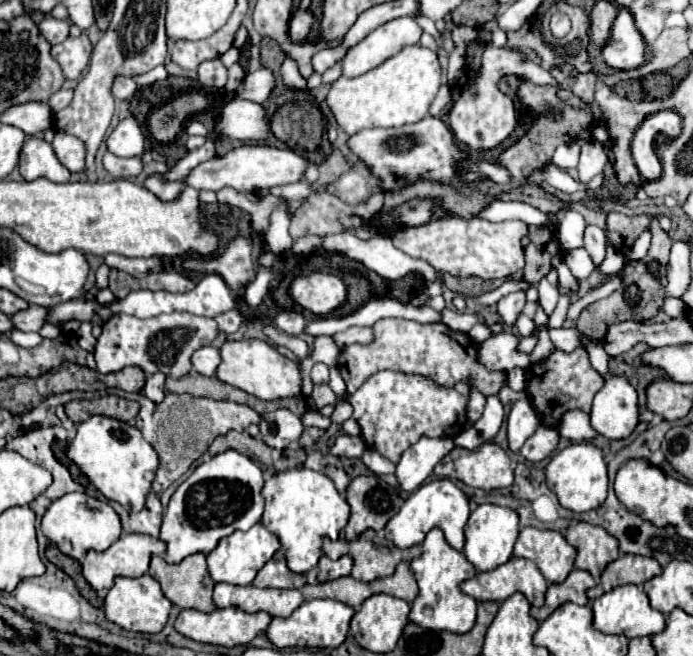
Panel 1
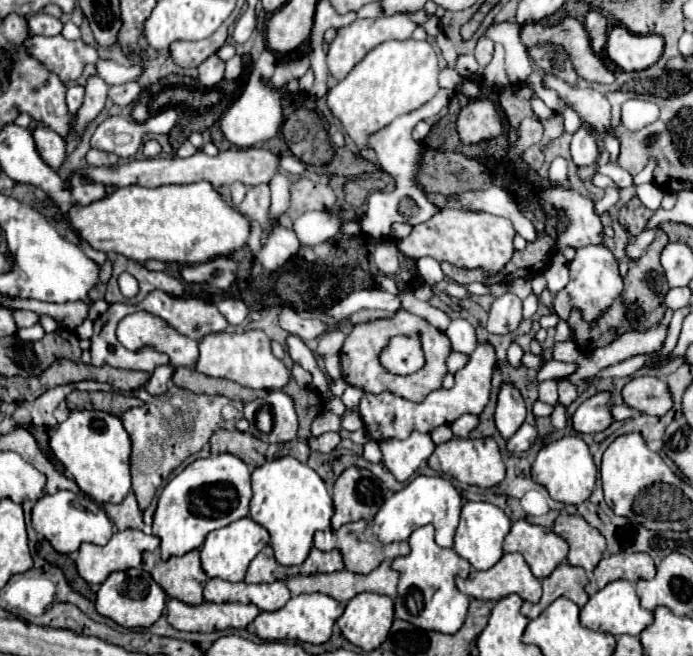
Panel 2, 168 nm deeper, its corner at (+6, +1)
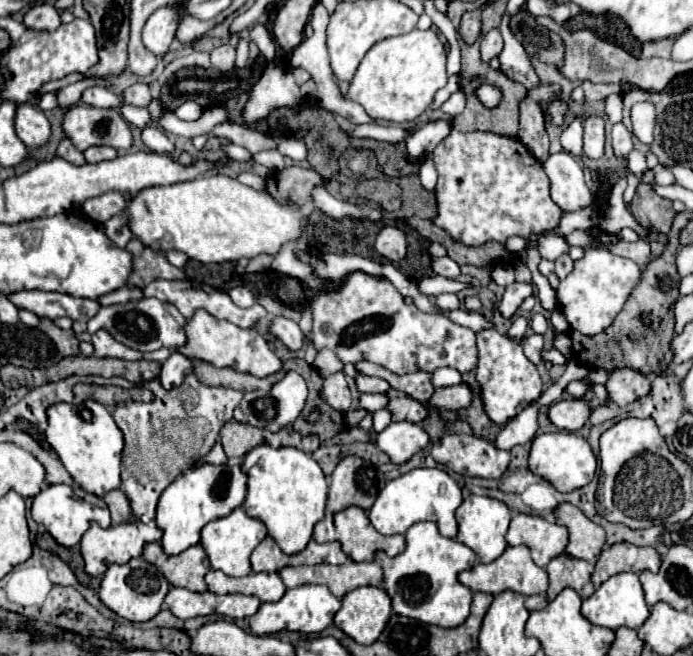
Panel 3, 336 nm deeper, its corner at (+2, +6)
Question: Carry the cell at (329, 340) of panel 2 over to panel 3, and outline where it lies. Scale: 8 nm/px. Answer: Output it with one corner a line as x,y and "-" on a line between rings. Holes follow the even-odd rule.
321,349
313,361
313,367
315,371
321,375
321,377
327,377
327,375
333,375
337,371
343,369
343,363
337,359
337,355
329,349

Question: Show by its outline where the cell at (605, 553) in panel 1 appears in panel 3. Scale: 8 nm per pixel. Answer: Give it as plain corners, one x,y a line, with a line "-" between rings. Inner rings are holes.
559,503
555,509
555,521
569,529
569,545
565,553
585,561
595,561
599,557
605,545
605,531
587,519
581,509
571,503

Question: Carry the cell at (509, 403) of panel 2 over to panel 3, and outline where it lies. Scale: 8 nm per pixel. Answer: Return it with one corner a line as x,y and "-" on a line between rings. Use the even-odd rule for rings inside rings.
479,331
477,349
477,383
481,389
483,409
493,423
503,425
541,397
541,377
537,373
537,367
525,357
523,347
511,341
507,335
501,335
499,331

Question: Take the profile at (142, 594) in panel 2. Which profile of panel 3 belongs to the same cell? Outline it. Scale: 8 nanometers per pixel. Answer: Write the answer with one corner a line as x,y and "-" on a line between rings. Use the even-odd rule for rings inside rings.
131,559
125,565
111,565
105,571
99,587
99,599
127,621
149,621
159,613
167,591
167,579
153,565
145,563
143,559

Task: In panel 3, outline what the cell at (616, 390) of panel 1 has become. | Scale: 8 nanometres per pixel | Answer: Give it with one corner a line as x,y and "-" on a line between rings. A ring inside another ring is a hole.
577,399
577,401
553,403
547,411
547,417
559,429
579,431
589,421
589,413
591,413
591,407
583,399

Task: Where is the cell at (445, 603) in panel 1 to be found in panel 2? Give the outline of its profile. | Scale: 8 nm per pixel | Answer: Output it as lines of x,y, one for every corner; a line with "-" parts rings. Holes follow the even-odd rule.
421,526
409,538
411,552
407,556
395,558
393,568
401,574
395,598
395,616
411,622
421,630
437,630
443,634
455,634
467,616
469,610
469,596
461,594
455,586
455,576
467,576
471,564
461,558
453,548
441,548
433,540
435,528

